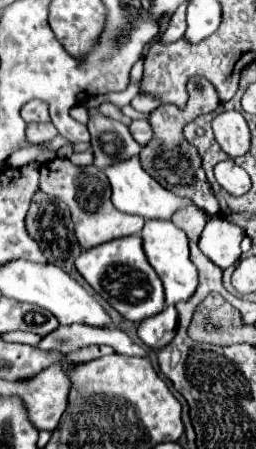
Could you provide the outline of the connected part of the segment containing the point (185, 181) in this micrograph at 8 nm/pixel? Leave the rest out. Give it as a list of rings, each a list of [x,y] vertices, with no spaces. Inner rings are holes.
[[[195,79],[191,83],[187,83],[187,93],[189,93],[189,101],[185,109],[177,109],[175,105],[159,105],[151,115],[149,115],[149,123],[153,127],[153,141],[149,141],[147,147],[143,147],[141,151],[141,165],[143,169],[165,189],[173,191],[179,197],[191,197],[195,201],[197,207],[205,209],[207,213],[217,213],[219,211],[219,201],[215,199],[215,193],[205,177],[205,171],[201,167],[201,157],[197,153],[197,149],[193,145],[189,145],[183,137],[183,127],[193,121],[195,117],[199,117],[201,113],[211,113],[219,107],[219,97],[217,91],[213,89],[211,81],[201,81]],[[195,83],[203,85],[203,91],[195,89]]]

